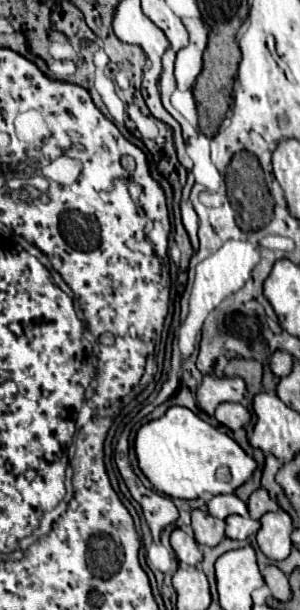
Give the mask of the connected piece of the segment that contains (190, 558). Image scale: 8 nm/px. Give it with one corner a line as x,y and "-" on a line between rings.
175,528
175,530
171,532
171,546
173,546
173,550
175,550
179,562
183,562
183,564
187,564
187,566
195,566
195,564
199,564
201,558
203,558
201,548
199,548
199,544
195,542
195,538
193,538
193,536
187,536
187,534
185,534
183,530
179,530
179,528

